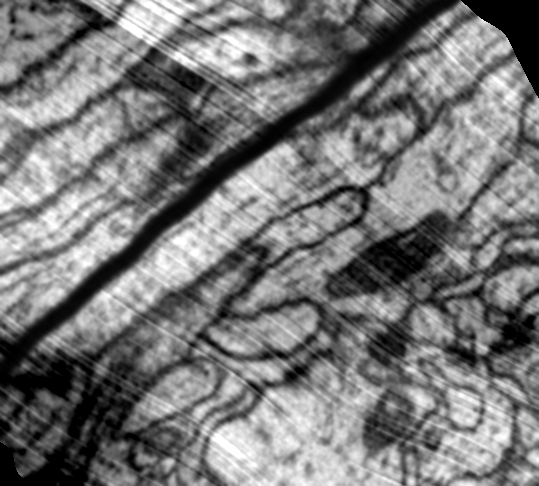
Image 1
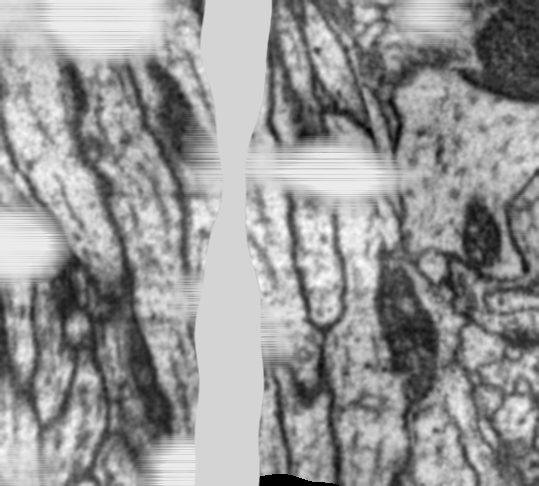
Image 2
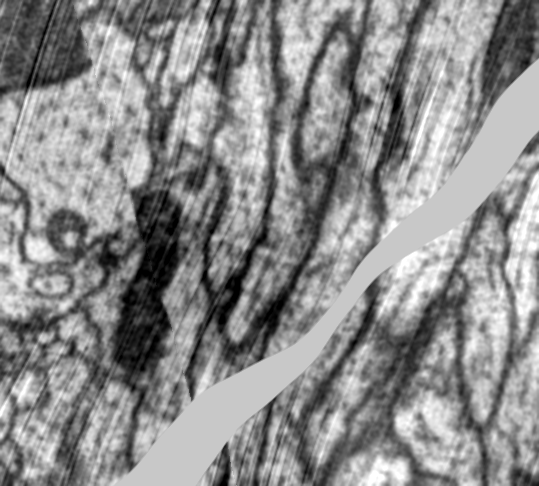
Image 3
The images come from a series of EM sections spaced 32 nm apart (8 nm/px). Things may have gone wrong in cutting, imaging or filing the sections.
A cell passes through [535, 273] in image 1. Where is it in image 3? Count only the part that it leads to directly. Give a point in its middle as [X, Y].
[26, 387]

